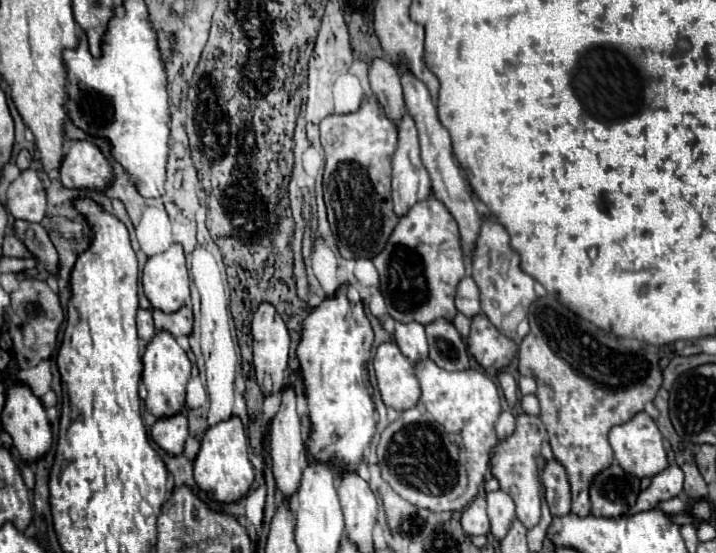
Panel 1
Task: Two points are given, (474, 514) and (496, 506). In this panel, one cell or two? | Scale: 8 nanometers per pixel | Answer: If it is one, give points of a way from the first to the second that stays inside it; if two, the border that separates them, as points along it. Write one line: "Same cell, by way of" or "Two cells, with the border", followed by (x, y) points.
Two cells, with the border (485, 493), (487, 502), (487, 515), (490, 519), (491, 524), (490, 535)

